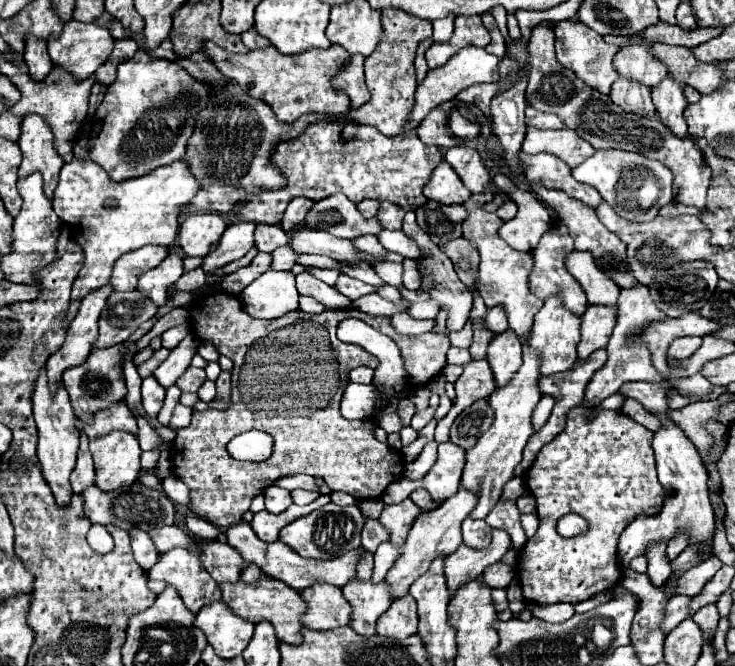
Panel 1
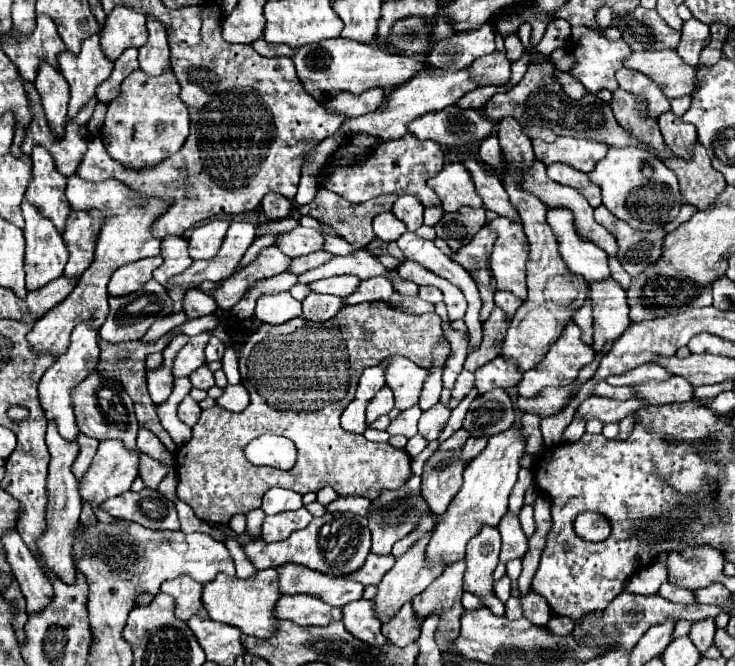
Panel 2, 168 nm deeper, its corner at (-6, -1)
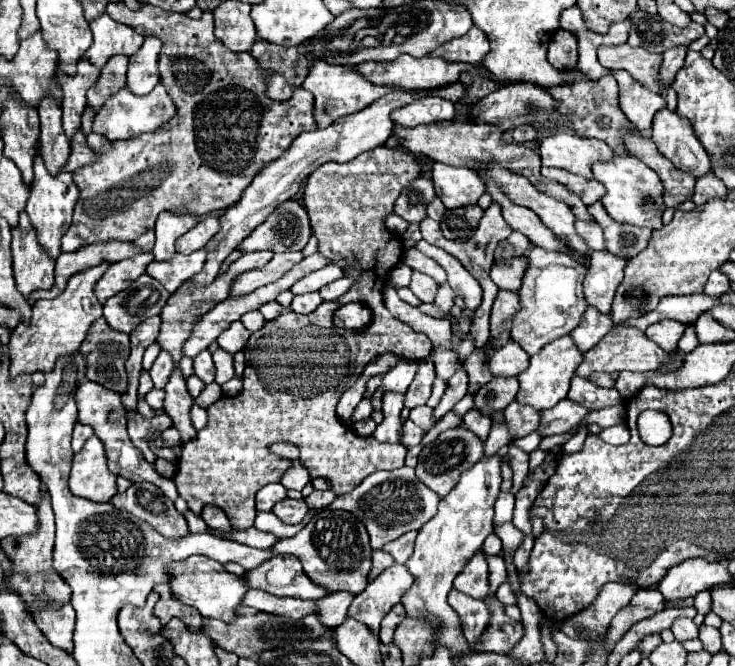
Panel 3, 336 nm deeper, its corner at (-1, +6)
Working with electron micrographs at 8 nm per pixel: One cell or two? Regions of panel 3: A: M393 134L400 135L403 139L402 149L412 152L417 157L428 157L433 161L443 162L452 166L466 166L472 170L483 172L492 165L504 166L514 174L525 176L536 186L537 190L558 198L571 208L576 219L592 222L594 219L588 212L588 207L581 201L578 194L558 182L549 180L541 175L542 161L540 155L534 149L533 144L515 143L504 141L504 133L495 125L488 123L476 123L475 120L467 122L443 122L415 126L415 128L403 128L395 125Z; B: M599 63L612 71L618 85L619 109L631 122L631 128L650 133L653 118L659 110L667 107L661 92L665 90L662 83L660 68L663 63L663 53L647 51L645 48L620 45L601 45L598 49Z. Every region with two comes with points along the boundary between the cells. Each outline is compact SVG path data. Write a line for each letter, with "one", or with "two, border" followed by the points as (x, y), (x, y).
A: one
B: two, border (611, 70), (624, 69), (648, 89), (660, 94)

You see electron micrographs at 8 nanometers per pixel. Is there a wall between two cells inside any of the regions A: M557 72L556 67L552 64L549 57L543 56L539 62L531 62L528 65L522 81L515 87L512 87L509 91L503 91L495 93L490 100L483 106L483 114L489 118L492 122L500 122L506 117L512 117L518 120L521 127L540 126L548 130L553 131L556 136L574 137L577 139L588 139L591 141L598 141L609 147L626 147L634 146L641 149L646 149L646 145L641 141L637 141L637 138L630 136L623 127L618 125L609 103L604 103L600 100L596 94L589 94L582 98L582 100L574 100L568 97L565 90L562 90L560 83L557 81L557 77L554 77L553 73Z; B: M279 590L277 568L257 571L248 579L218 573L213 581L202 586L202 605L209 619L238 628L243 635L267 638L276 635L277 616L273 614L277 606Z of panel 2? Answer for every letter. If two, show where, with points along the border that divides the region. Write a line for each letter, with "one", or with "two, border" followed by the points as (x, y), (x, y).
A: one
B: one

